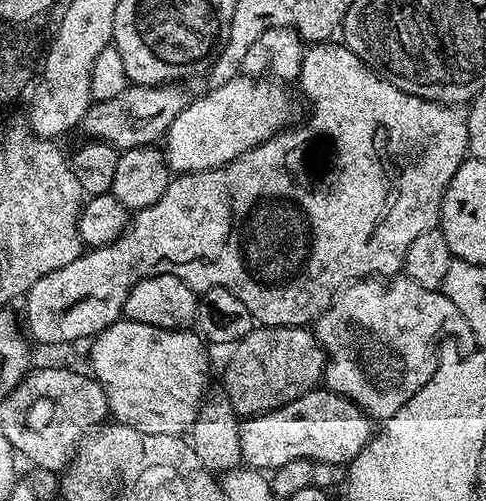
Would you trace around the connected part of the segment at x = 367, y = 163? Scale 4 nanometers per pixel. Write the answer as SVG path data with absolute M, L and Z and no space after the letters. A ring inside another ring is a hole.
M340 40L318 42L309 45L307 49L305 49L298 85L300 85L301 92L308 97L309 104L312 105L312 115L309 116L308 122L302 123L296 131L292 131L292 128L285 129L283 132L277 134L275 138L266 139L261 146L256 146L253 150L246 151L246 153L242 156L238 156L234 161L225 164L225 166L219 166L213 170L199 170L193 174L176 174L175 177L171 179L171 182L166 188L166 192L162 193L162 196L159 197L156 203L152 206L137 210L131 215L128 228L124 231L121 238L114 240L105 246L93 246L85 249L84 253L78 256L78 260L70 260L70 264L66 264L66 268L58 268L54 272L46 272L46 276L39 278L39 280L37 280L36 283L30 287L27 294L23 295L22 298L22 303L24 302L24 318L22 314L22 322L26 327L27 337L31 339L33 343L41 342L44 346L60 346L63 342L80 342L83 338L85 338L85 340L91 340L95 338L97 334L101 334L101 332L110 324L121 321L124 313L124 305L126 304L126 296L130 296L130 288L134 288L134 284L138 284L141 278L149 278L150 276L173 274L174 276L178 276L178 280L185 282L191 290L197 292L203 292L205 290L209 290L210 288L214 288L215 286L218 288L226 288L230 292L234 292L234 296L238 296L238 300L242 300L242 304L246 304L246 308L250 308L253 319L255 319L255 321L262 326L308 326L309 324L315 323L316 319L322 316L322 312L326 312L326 308L330 308L333 298L336 297L341 287L343 287L349 280L363 280L373 276L399 275L404 269L406 248L410 248L410 244L414 244L415 238L417 238L417 236L422 236L422 232L434 230L439 227L440 209L442 208L442 200L444 199L446 188L450 184L450 180L454 180L454 172L458 172L458 168L461 164L463 164L465 158L469 157L467 109L460 104L445 106L442 102L425 102L423 98L402 92L397 86L390 84L387 80L385 80L385 78L380 77L376 71L371 70L371 68L369 68L369 66L364 63L360 57L358 57L354 52L350 52L350 48L345 46L343 41Z

